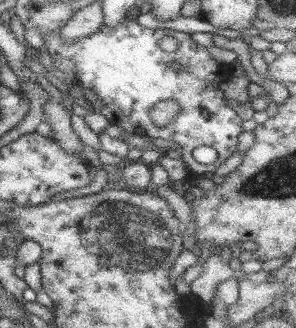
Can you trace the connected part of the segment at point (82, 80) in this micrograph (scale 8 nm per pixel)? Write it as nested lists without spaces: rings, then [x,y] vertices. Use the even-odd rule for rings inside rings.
[[[123,18],[115,28],[99,29],[77,42],[63,42],[58,31],[47,32],[43,34],[42,45],[51,60],[57,62],[66,58],[73,62],[70,74],[81,88],[81,94],[91,108],[90,113],[104,116],[108,124],[119,126],[123,132],[176,142],[181,150],[180,158],[190,171],[210,176],[236,151],[237,136],[241,134],[241,122],[245,116],[223,100],[218,86],[225,80],[227,72],[221,75],[220,64],[211,57],[211,51],[195,44],[188,34],[166,29],[150,30],[139,26],[133,19]],[[164,36],[177,40],[179,49],[161,51],[158,41]],[[163,100],[177,102],[179,113],[165,126],[157,128],[150,119],[149,110]],[[197,146],[214,148],[216,161],[208,165],[197,163],[191,157],[191,150]]]

